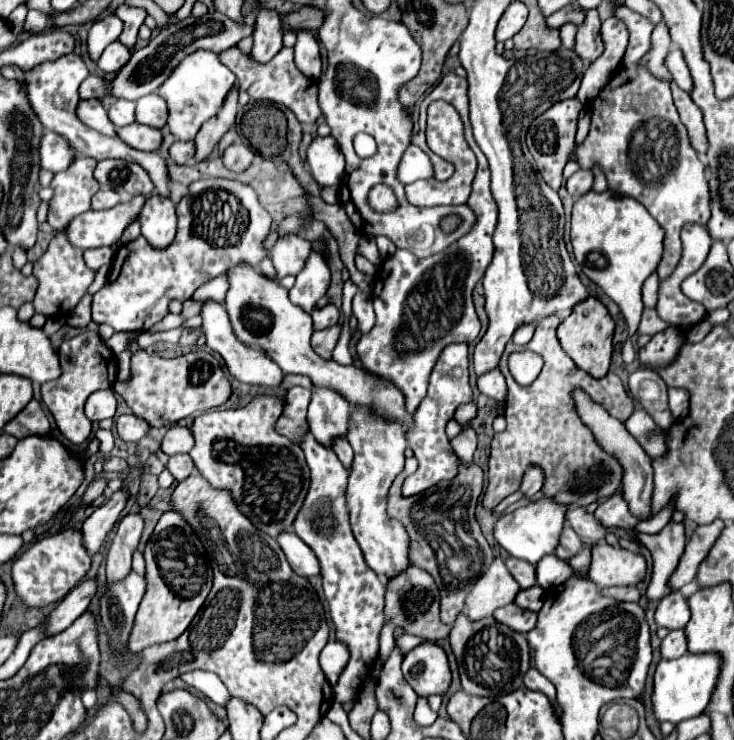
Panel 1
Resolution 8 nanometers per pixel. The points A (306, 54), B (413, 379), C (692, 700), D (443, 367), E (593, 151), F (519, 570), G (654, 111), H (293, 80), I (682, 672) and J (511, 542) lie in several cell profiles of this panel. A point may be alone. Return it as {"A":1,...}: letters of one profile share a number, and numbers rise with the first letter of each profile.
{"A":1,"B":2,"C":3,"D":4,"E":5,"F":6,"G":5,"H":7,"I":3,"J":8}

